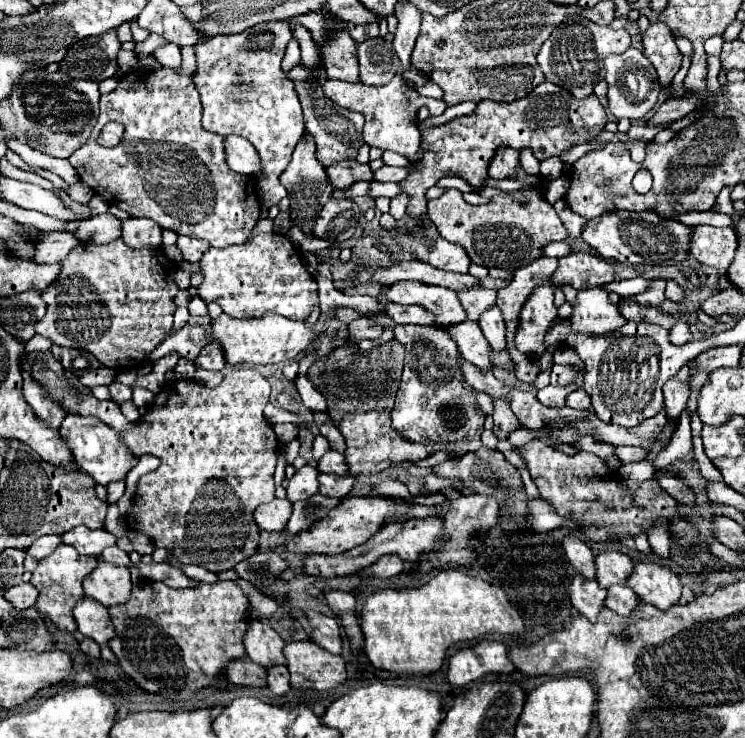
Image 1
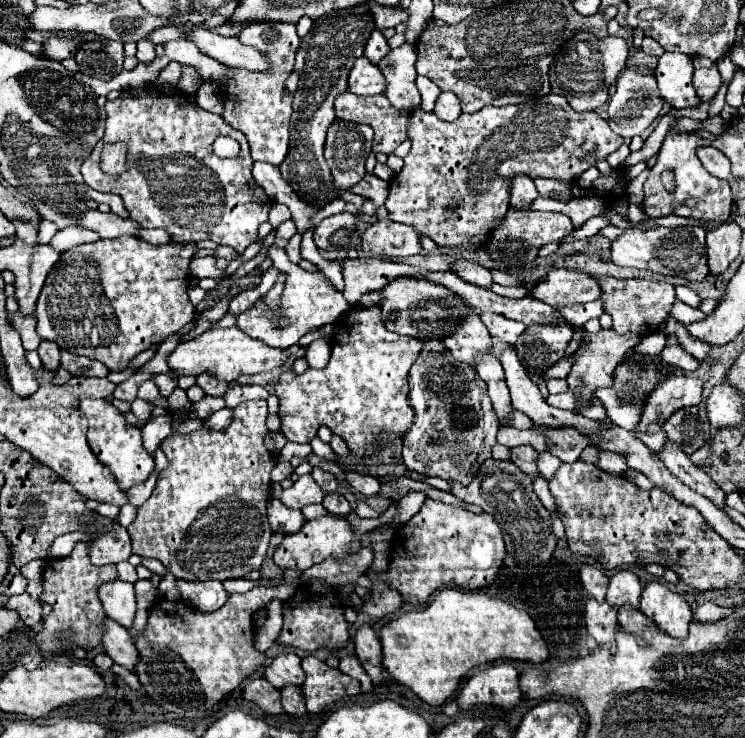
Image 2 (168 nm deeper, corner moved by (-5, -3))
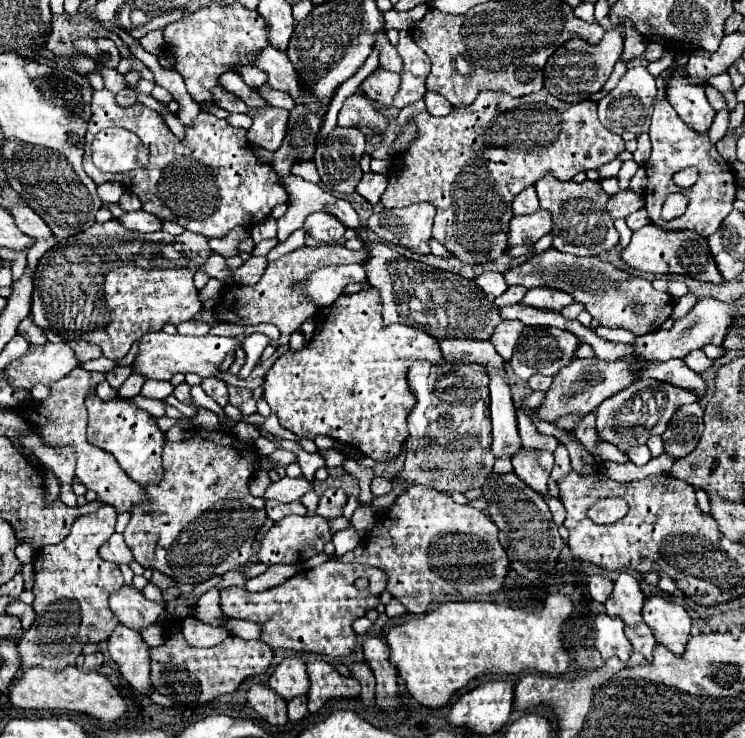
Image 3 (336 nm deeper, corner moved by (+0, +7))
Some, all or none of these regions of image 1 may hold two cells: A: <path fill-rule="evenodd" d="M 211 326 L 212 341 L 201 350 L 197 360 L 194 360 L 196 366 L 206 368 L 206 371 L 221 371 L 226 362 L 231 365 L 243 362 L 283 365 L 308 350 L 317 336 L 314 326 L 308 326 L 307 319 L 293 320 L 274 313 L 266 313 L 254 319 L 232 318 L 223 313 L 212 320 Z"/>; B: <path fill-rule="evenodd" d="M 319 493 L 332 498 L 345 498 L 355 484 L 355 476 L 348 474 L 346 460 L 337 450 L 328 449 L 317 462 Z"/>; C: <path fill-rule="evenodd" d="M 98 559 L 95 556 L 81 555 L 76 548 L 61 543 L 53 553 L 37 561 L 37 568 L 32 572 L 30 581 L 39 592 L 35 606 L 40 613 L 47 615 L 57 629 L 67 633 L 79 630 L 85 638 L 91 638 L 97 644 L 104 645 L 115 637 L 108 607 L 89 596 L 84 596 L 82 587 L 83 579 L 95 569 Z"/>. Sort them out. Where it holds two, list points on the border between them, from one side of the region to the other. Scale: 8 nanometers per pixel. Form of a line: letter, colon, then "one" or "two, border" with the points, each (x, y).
A: two, border (212, 341), (215, 340), (222, 348), (223, 358), (226, 361)
B: two, border (319, 473), (333, 473), (347, 474)
C: two, border (84, 597), (71, 610), (76, 629)

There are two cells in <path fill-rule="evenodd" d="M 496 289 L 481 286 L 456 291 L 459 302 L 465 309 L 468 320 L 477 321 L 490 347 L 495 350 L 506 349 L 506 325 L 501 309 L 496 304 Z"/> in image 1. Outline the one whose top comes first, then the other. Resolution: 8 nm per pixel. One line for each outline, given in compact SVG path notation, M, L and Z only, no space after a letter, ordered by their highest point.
M481 286L466 288L464 291L456 291L459 302L465 309L468 320L477 321L483 310L496 304L496 289L482 288Z
M492 304L492 307L483 310L482 315L479 315L477 325L485 335L490 347L495 350L506 349L506 325L503 313L497 304Z

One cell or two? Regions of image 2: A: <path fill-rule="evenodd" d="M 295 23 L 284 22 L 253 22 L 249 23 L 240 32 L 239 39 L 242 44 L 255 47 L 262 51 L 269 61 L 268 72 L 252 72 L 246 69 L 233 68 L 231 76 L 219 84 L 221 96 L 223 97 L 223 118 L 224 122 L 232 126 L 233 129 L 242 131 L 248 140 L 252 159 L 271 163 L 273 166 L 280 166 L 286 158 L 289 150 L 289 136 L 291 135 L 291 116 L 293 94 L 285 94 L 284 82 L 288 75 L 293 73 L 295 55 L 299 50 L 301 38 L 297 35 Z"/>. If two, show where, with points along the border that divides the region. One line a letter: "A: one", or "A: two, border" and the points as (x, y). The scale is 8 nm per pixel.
A: one

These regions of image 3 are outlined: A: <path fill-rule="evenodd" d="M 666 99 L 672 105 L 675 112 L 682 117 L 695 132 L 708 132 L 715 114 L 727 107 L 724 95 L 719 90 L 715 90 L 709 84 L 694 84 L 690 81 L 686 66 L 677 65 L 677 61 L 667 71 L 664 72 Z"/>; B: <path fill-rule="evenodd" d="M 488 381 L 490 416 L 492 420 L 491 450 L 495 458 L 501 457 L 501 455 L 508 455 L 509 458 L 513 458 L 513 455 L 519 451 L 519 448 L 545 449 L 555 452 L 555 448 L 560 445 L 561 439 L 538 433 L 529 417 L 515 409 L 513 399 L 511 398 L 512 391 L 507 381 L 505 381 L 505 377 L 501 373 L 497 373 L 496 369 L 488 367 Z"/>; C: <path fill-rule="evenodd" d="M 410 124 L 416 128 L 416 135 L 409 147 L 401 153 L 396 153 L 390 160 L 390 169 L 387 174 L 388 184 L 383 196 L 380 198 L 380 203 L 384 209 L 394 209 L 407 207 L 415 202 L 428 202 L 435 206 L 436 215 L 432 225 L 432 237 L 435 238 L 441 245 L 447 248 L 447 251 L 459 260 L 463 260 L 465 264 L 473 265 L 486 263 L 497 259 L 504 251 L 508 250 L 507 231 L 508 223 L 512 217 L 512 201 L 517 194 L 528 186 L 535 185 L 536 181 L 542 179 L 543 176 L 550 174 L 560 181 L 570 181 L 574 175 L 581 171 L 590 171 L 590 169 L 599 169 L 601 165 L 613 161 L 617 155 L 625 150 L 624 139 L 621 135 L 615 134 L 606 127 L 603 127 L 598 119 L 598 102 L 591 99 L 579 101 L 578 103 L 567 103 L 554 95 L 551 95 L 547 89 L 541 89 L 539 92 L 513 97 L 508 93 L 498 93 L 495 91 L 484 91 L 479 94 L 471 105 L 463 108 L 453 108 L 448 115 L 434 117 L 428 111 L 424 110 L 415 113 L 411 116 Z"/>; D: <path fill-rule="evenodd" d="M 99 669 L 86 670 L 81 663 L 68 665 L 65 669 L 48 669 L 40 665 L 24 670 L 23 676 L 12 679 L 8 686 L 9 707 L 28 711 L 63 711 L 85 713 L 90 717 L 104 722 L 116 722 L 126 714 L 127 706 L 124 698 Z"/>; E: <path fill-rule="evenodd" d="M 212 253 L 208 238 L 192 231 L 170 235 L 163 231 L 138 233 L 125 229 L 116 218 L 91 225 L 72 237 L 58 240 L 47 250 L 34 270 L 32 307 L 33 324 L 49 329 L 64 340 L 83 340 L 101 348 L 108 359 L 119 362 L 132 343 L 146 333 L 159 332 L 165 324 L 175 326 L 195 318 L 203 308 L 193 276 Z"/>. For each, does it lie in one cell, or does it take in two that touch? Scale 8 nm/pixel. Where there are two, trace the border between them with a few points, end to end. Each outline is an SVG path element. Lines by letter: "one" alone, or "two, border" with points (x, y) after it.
A: two, border (704, 85), (706, 100), (716, 112)
B: two, border (518, 412), (516, 414), (517, 430), (522, 447)
C: one
D: one
E: one

